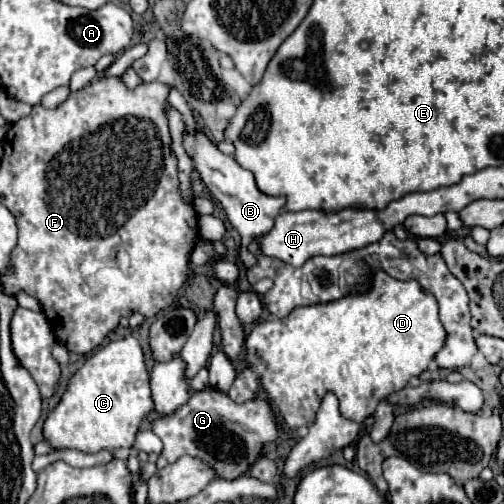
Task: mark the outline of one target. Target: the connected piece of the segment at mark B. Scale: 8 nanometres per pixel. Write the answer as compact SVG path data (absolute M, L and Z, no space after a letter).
M184 133L184 149L192 157L210 195L220 201L224 211L228 211L230 225L240 233L240 259L242 264L249 269L256 264L255 256L247 249L249 243L254 237L264 235L274 227L274 219L284 209L286 199L284 197L270 197L270 195L264 195L262 191L258 191L254 175L248 169L240 167L230 155L220 153L218 147L204 133L196 133L196 135Z

